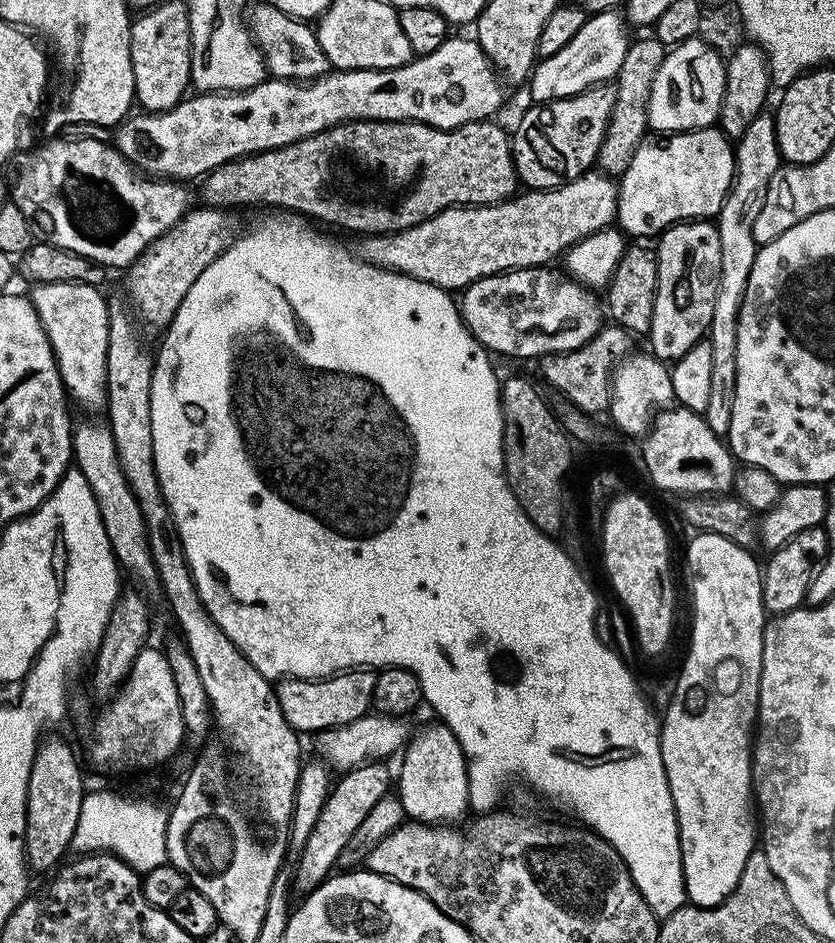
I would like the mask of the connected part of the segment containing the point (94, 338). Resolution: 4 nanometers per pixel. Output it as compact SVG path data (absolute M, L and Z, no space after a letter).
M38 284L31 289L30 299L48 335L52 352L56 355L56 369L64 383L64 391L73 405L81 404L85 413L99 413L108 402L106 386L106 354L108 353L108 314L110 304L104 301L101 289L94 284Z

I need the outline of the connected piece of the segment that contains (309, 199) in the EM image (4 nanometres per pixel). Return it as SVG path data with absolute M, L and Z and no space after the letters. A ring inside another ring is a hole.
M491 119L474 120L471 124L462 125L459 130L435 128L429 124L416 124L413 120L349 120L347 124L336 124L332 128L322 130L310 138L300 140L297 144L287 144L284 148L271 148L268 152L257 152L251 156L242 156L231 160L203 177L200 192L204 195L203 203L210 208L233 210L239 204L273 204L273 209L287 210L301 217L313 216L324 224L337 224L348 232L355 234L387 234L401 232L418 222L426 222L434 214L447 208L461 206L479 206L482 204L501 204L503 200L511 200L518 192L516 164L512 161L512 141L509 133L503 132Z

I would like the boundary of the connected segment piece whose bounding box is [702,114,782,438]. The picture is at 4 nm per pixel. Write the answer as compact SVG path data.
M761 114L746 126L746 130L735 141L736 169L728 197L720 208L720 215L714 223L718 230L718 242L722 246L722 270L718 292L714 303L713 317L706 333L706 343L714 354L714 374L710 382L710 403L702 413L705 422L718 437L727 437L730 430L730 413L734 410L734 386L736 385L736 331L740 303L754 266L757 245L754 242L754 218L766 202L766 190L770 178L782 167L782 159L776 142L776 122L771 115Z

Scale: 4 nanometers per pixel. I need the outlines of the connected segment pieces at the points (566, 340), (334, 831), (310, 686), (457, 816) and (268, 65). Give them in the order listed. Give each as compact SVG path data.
M552 266L516 268L512 272L500 272L496 276L487 276L468 285L458 296L460 316L468 333L487 348L489 353L497 357L517 356L520 360L528 360L531 356L555 356L578 350L578 346L590 342L590 338L597 336L602 327L601 301L600 304L596 301L597 293L593 289L584 287L563 271L555 272L554 269Z
M384 762L363 764L360 768L352 768L343 773L333 783L326 802L318 814L318 822L314 822L314 830L310 830L310 838L306 838L306 846L298 854L300 860L294 867L294 888L300 894L307 894L324 883L330 873L338 865L338 854L346 850L346 842L354 838L358 826L366 822L366 814L374 810L378 798L389 795L388 767Z
M341 670L334 676L323 680L297 680L284 678L275 685L276 701L286 722L295 728L297 733L315 734L327 728L346 726L358 718L369 715L373 707L373 694L376 676L368 670Z
M428 722L423 725L420 733L413 735L403 749L404 761L400 764L400 807L405 817L422 824L448 826L453 822L465 819L464 811L469 811L468 802L468 758L464 755L458 738L443 722Z
M266 2L254 5L250 12L251 8L246 16L248 30L264 55L265 69L275 79L307 82L329 71L328 59L311 23L295 20L290 14L282 14L282 10Z

